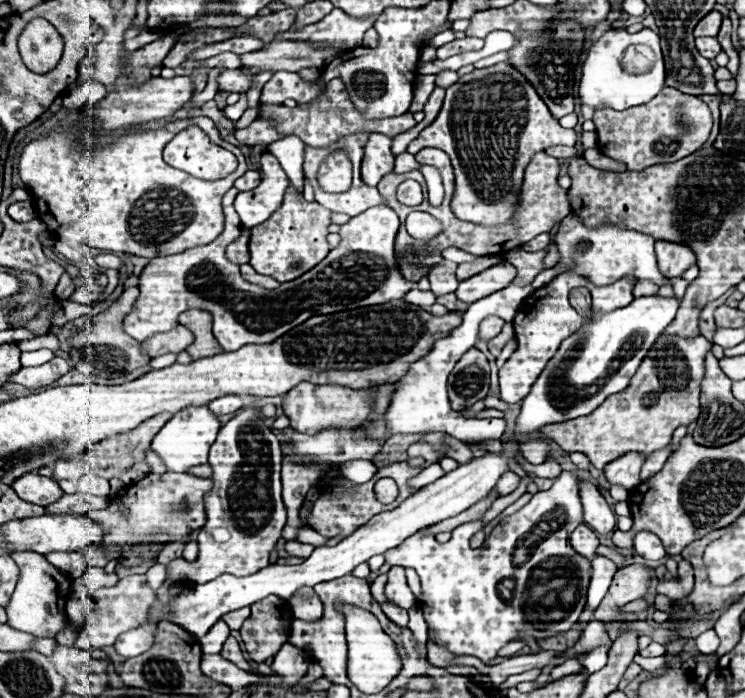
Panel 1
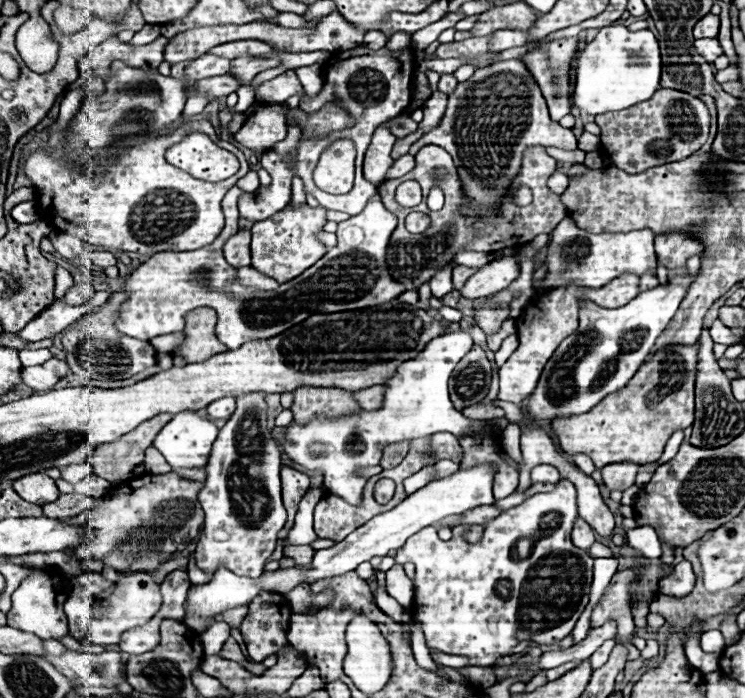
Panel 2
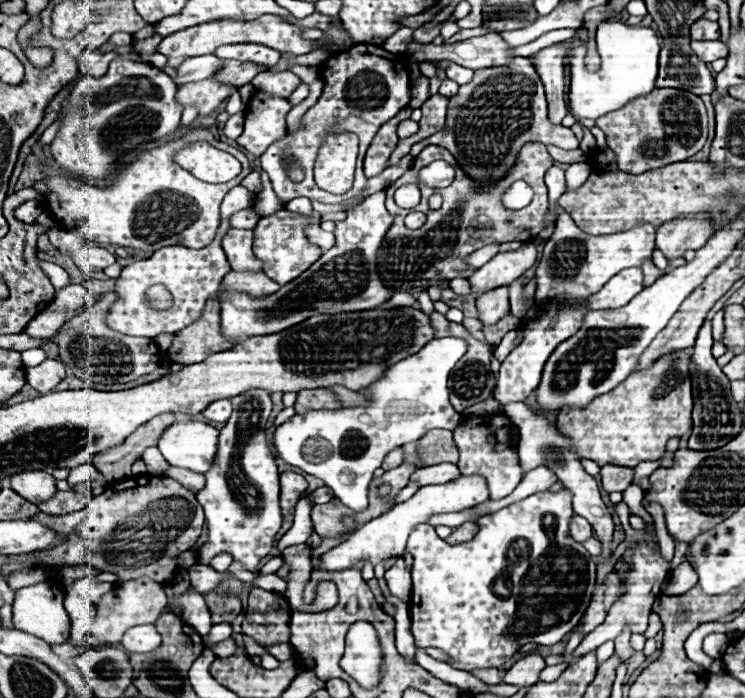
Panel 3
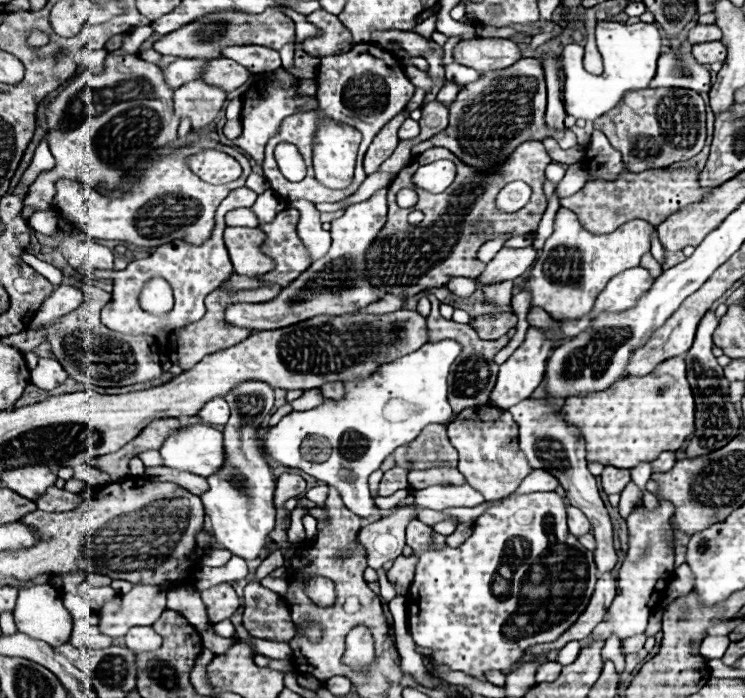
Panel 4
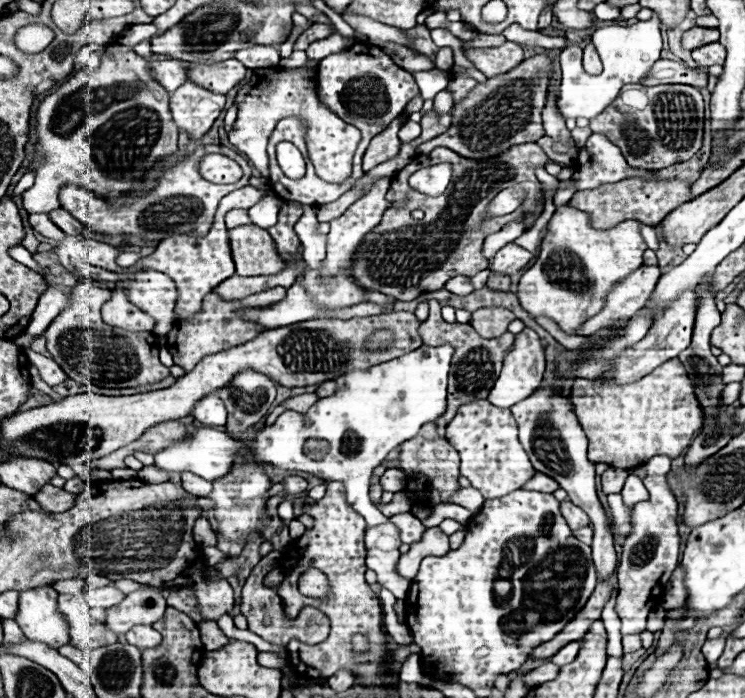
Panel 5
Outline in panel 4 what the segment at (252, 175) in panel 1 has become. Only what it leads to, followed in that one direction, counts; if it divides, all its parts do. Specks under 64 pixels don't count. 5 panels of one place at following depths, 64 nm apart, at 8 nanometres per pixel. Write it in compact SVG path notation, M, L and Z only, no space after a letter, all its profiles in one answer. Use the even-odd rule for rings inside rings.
M254 172L248 176L246 186L248 186L248 188L252 188L254 192L258 192L258 194L262 194L262 192L266 192L266 190L270 188L270 184L266 182L266 178L264 178L264 176L260 176L260 174L254 174Z

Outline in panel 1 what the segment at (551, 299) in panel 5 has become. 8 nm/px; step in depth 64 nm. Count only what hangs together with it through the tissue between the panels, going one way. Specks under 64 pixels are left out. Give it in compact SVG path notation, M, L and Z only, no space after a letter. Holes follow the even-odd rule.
M574 214L566 216L560 222L558 232L554 234L554 244L560 254L558 264L566 266L566 272L584 276L596 286L616 282L624 274L632 274L640 280L654 280L658 286L662 286L664 282L670 282L662 278L660 270L656 272L654 242L656 240L650 238L648 234L640 234L636 230L620 230L616 226L602 226L596 230L588 230Z

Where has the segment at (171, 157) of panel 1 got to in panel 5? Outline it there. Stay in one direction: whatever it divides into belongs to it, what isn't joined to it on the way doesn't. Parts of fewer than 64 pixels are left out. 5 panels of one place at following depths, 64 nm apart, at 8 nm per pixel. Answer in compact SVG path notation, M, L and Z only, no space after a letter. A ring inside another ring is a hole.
M222 154L204 156L200 162L200 174L214 184L232 184L242 178L240 166Z

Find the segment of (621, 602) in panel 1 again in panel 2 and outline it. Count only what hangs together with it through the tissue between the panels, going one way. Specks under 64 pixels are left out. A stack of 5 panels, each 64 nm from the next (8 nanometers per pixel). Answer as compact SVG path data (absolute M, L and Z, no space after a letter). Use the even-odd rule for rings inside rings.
M634 568L616 572L590 616L590 628L602 626L606 620L616 618L619 632L618 638L615 640L617 644L631 646L630 639L635 624L631 613L628 612L628 606L630 606L632 594L634 594L636 580L638 580L638 572Z

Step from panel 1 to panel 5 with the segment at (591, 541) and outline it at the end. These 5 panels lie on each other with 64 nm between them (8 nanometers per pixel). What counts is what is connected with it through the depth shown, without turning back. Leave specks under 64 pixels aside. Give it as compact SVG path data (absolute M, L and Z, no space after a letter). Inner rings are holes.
M562 500L562 502L560 502L560 510L562 510L562 516L566 518L566 522L568 522L568 526L570 526L572 530L590 524L588 514L586 514L582 508L574 506L570 500Z

